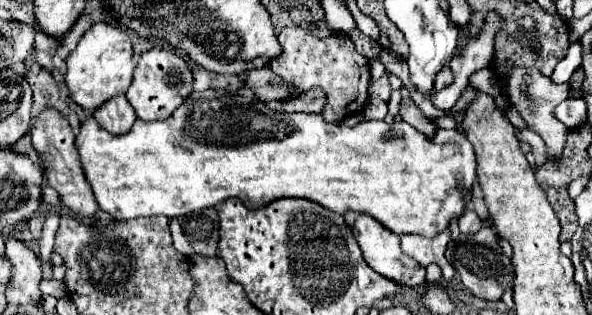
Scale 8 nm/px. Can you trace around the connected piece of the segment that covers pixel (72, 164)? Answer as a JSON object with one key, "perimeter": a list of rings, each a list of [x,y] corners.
{"perimeter":[[[45,108],[35,118],[35,124],[31,128],[31,144],[37,150],[39,158],[43,160],[41,164],[43,164],[45,176],[47,176],[47,184],[57,190],[63,206],[73,210],[79,218],[95,220],[99,206],[95,204],[95,196],[91,192],[91,186],[87,184],[87,180],[83,176],[81,162],[79,162],[79,156],[77,156],[73,142],[75,142],[75,134],[73,134],[67,118],[63,118],[61,112],[57,112],[55,108]]]}

